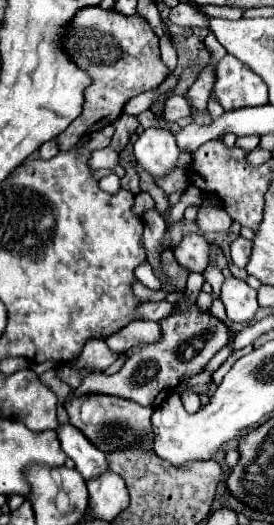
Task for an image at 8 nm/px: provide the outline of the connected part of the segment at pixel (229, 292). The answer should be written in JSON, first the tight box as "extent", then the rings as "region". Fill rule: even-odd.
{"extent":[220,276,258,322],"region":[[[226,276],[220,292],[220,300],[226,306],[230,322],[248,322],[258,310],[256,290],[252,290],[244,280],[236,276]]]}

